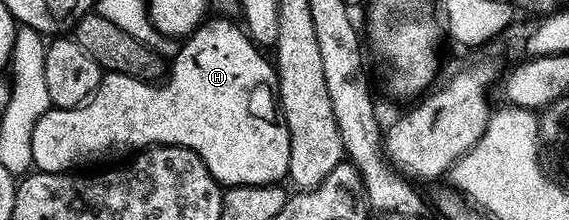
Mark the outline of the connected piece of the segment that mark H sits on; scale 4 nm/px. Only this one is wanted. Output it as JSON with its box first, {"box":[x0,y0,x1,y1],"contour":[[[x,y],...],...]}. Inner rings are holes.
{"box":[31,17,289,187],"contour":[[[210,17],[208,20],[202,21],[201,25],[181,42],[178,55],[171,60],[170,66],[173,67],[169,70],[169,79],[162,86],[153,86],[157,84],[144,78],[132,78],[126,74],[109,72],[102,77],[96,92],[87,101],[81,103],[80,106],[70,110],[50,108],[35,124],[35,132],[31,132],[33,166],[42,174],[63,174],[72,171],[74,168],[88,167],[85,166],[88,162],[101,162],[108,154],[121,154],[124,150],[140,152],[151,146],[182,146],[191,152],[195,152],[203,160],[203,164],[207,164],[211,176],[221,183],[222,187],[267,186],[280,183],[289,172],[289,130],[285,127],[279,113],[279,99],[275,93],[277,72],[274,63],[270,59],[268,62],[261,55],[264,53],[262,53],[258,45],[252,41],[248,33],[240,25],[237,27],[235,23],[228,22],[230,20],[228,17],[218,17],[213,19]]]}

